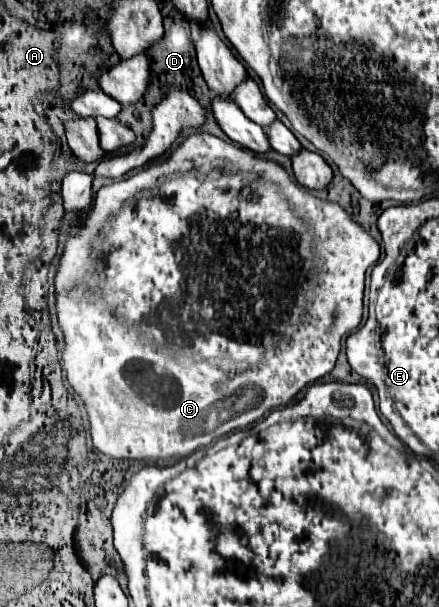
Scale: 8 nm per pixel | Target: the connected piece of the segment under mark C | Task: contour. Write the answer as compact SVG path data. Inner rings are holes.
M195 132L195 134L187 136L187 138L185 138L185 140L183 140L177 148L175 148L175 152L173 152L173 154L169 154L167 158L159 160L157 164L153 164L153 166L145 168L143 172L137 172L137 174L135 174L135 176L131 176L129 180L116 181L113 184L103 186L97 192L93 206L91 206L91 208L89 208L86 212L82 213L82 218L83 224L81 224L81 226L72 227L69 234L67 234L64 252L59 260L57 274L54 278L57 318L59 318L59 326L61 326L61 330L63 330L63 336L65 336L63 368L65 368L65 372L67 372L67 382L69 382L69 386L73 388L73 392L75 392L75 394L83 400L83 404L85 404L87 418L89 418L89 426L91 426L93 446L95 446L101 454L107 454L107 456L113 456L113 458L132 459L137 461L179 460L179 458L185 458L185 456L189 456L191 452L195 452L197 448L211 444L215 438L221 438L221 436L225 436L225 434L227 434L227 432L231 432L231 430L245 428L245 426L249 426L255 422L255 420L263 418L263 416L265 416L265 412L269 412L271 408L287 406L287 404L289 404L289 402L291 402L291 400L293 400L293 398L295 398L295 396L297 396L303 388L311 386L313 382L317 382L319 378L323 378L325 374L329 374L329 372L335 368L335 360L337 360L337 354L339 354L339 350L341 350L341 338L343 338L343 334L345 334L345 332L351 332L351 330L353 330L353 328L357 328L357 326L359 326L359 322L361 322L361 314L363 314L363 282L365 282L365 272L367 272L367 268L369 268L369 266L373 266L373 264L379 260L379 254L381 254L381 248L379 248L377 240L375 240L375 238L373 238L373 236L371 236L371 234L369 234L363 226L359 226L359 224L357 224L357 222L355 222L355 220L353 220L353 218L345 212L345 208L343 208L343 206L339 206L337 202L321 200L321 198L317 198L317 196L309 194L309 190L307 190L307 188L303 188L303 186L299 186L295 179L289 176L287 171L281 165L275 164L275 162L271 162L271 160L265 160L263 155L255 153L249 149L244 149L239 145L237 146L237 144L236 146L235 144L227 144L227 142L223 142L223 140L215 138L215 136L207 134L207 132ZM209 166L225 166L227 170L217 168L217 170L211 170L211 172L199 172L199 170L209 170ZM167 174L175 174L175 176L165 178L165 180L163 180L161 184L157 184L155 188L149 188L149 186L153 186L157 180L161 180L161 178L163 178L163 176L167 176ZM163 310L169 310L169 312L167 312L167 316L177 316L177 314L179 314L179 318L191 318L191 338L189 338L189 340L185 342L185 346L183 346L183 348L179 348L177 352L175 352L175 350L169 350L169 348L153 346L151 342L147 342L147 340L143 338L143 336L147 336L147 338L149 338L149 340L153 340L155 344L163 344L163 346L167 346L167 344L165 344L165 342L167 342L165 332L163 332L163 328L161 328L161 326L159 326L159 322L157 322L157 318L163 318Z

